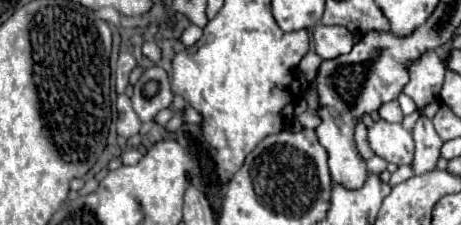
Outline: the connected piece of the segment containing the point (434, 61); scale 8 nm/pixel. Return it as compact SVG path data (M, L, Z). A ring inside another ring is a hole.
M439 48L439 53L431 51L409 66L411 80L403 88L403 92L407 96L411 96L419 108L437 100L437 96L439 96L439 88L441 88L443 76L445 76L445 66L441 64L440 60L441 54L444 53L445 51Z

